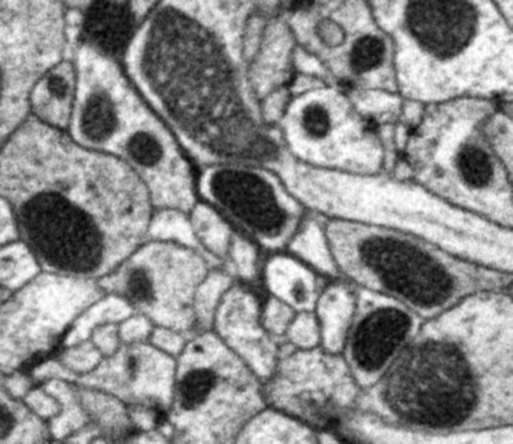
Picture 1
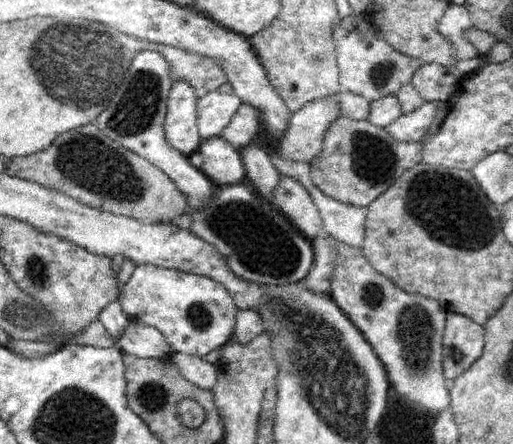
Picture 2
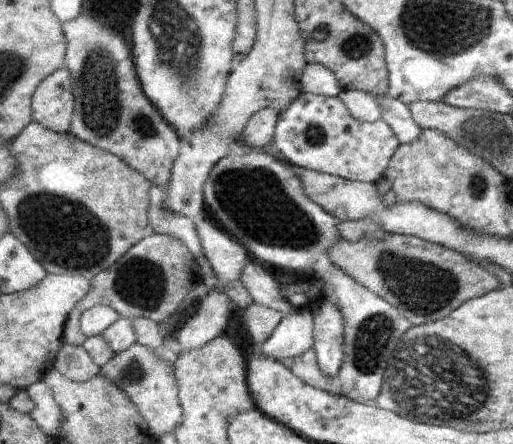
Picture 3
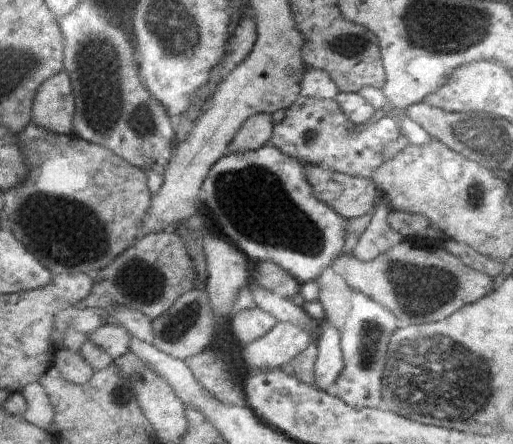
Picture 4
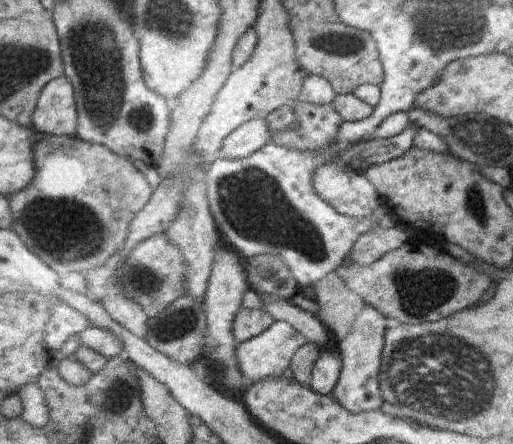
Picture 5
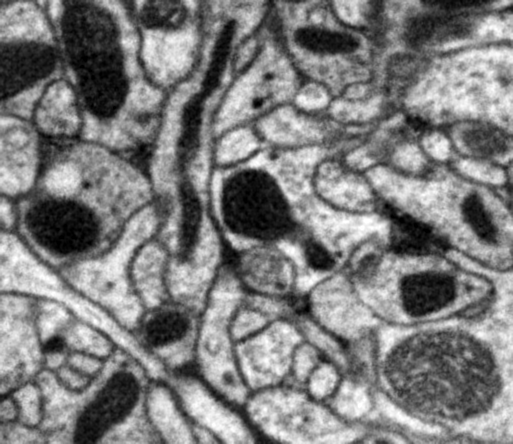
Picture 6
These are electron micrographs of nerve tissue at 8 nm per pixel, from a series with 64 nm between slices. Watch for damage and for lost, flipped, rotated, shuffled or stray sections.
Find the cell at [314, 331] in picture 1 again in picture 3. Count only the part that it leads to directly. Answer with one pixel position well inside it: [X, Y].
[295, 335]

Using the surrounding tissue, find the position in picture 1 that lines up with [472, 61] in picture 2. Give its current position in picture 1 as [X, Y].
[39, 380]

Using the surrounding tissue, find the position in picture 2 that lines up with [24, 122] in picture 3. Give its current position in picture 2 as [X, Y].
[490, 319]

